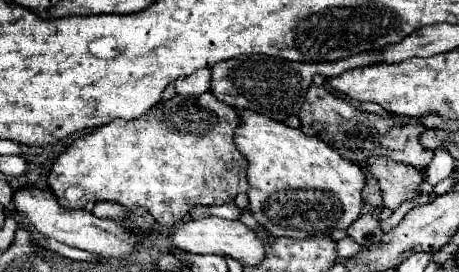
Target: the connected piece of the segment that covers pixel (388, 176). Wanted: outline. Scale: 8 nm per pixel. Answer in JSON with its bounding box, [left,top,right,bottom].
[368,156,424,212]

